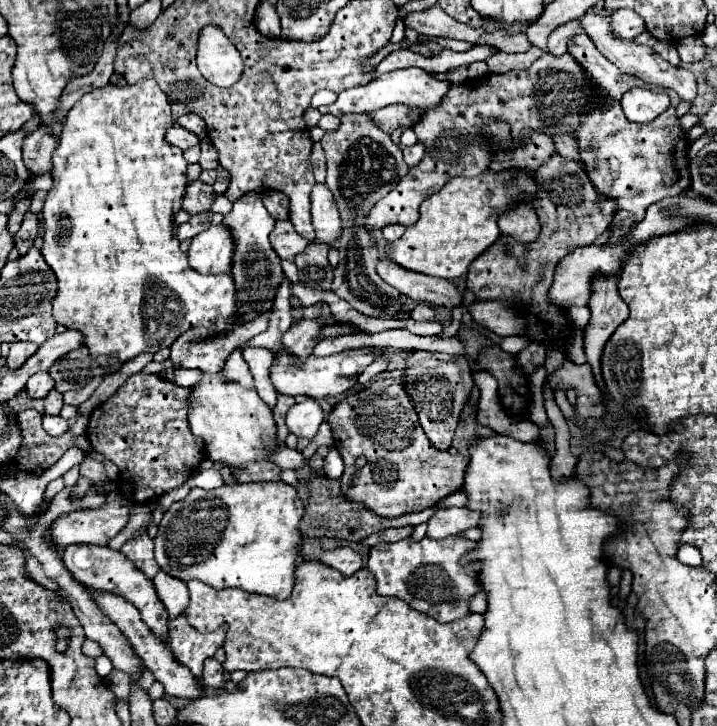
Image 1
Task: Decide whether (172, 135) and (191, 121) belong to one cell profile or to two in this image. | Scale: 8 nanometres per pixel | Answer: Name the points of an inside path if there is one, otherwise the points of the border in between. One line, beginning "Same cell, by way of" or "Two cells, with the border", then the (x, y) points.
Two cells, with the border (177, 122), (182, 127), (185, 127), (186, 129), (189, 129), (190, 131), (196, 133), (196, 135), (198, 135), (198, 137), (201, 140)

